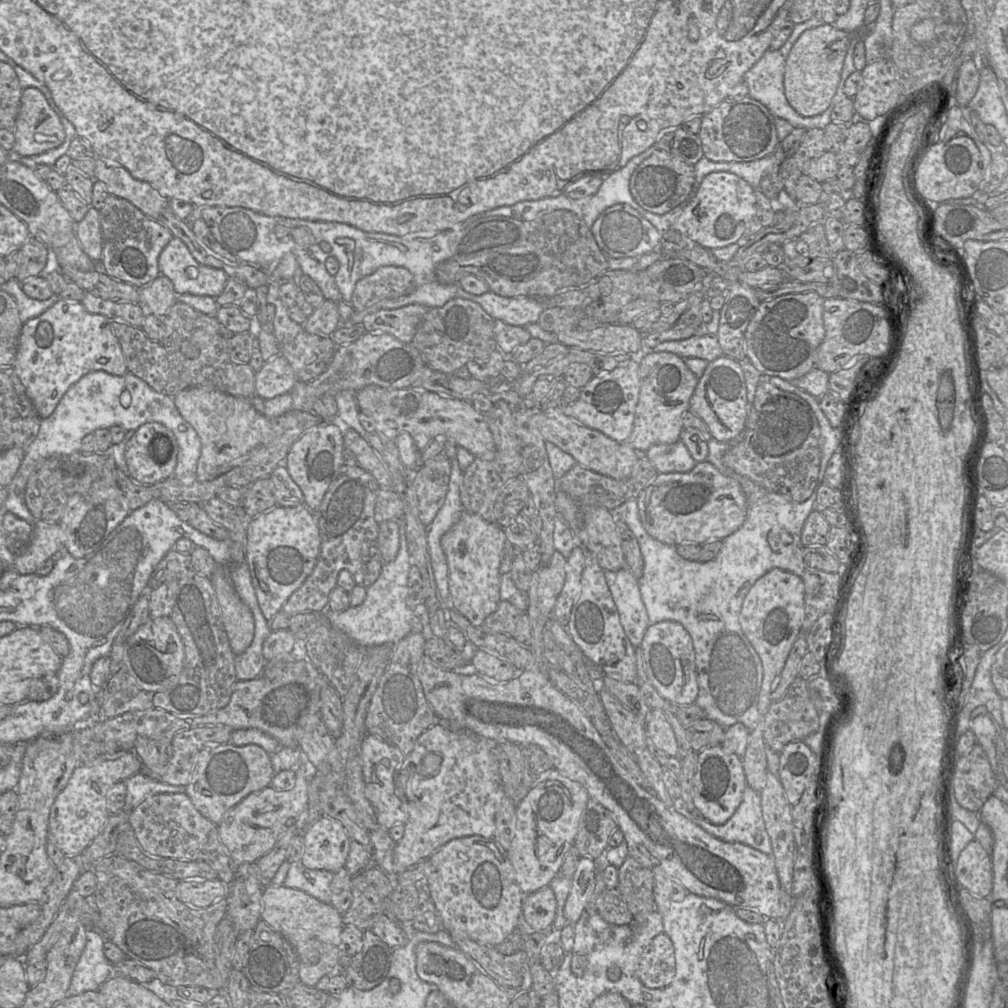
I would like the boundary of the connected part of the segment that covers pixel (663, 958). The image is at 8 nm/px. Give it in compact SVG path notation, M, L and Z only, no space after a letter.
M665 934L657 935L642 951L637 963L637 976L650 989L665 988L675 976L675 953Z

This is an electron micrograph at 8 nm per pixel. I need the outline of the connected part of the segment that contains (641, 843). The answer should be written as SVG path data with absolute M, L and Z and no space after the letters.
M424 656L418 665L417 675L439 722L446 723L454 730L472 732L488 742L539 746L549 757L553 769L583 785L590 799L610 812L624 835L628 856L641 866L680 882L689 893L715 898L732 907L755 909L765 919L783 922L790 914L794 897L782 890L772 854L765 854L743 843L726 842L714 837L676 809L668 807L651 791L641 787L605 745L581 707L552 684L544 669L521 670L507 682L494 682L478 673L464 675L442 669Z

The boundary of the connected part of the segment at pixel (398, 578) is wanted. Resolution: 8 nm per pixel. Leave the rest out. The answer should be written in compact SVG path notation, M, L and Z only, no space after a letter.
M402 517L399 526L399 550L395 559L383 563L377 580L366 588L364 601L356 606L349 607L342 612L324 611L325 617L333 628L344 632L358 645L372 647L382 644L396 644L415 628L415 617L418 612L411 610L406 604L407 580L411 563L408 554L408 545L405 535L405 522Z

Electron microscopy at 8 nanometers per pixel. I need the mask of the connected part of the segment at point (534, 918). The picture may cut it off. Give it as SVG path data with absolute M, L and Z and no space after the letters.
M549 886L524 896L522 924L529 930L548 931L552 928L556 913L556 899Z

